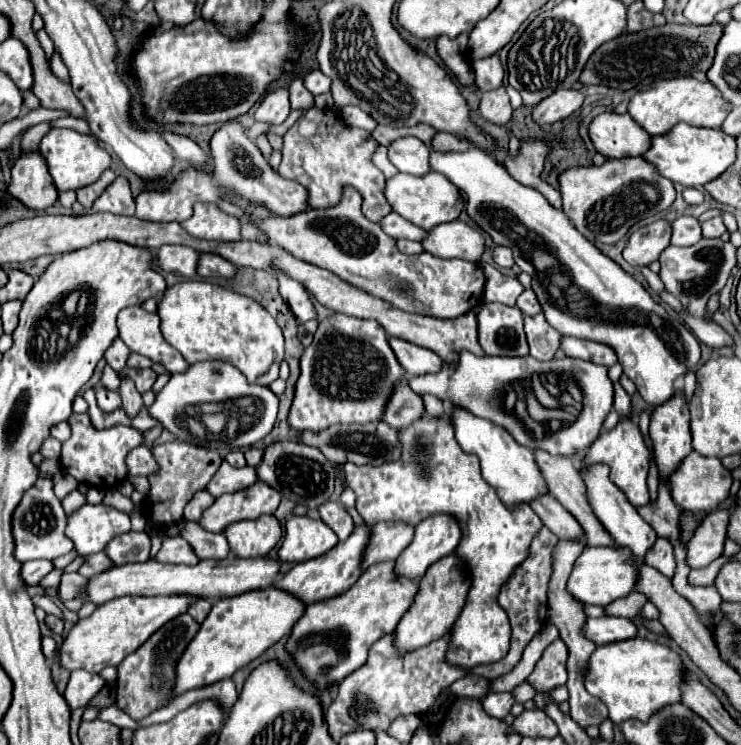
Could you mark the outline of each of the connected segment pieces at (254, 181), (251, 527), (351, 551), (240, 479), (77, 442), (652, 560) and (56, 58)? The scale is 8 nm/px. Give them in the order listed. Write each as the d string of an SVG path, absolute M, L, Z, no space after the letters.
M227 122L223 124L221 130L215 132L215 136L211 138L211 164L213 164L213 170L205 172L205 170L195 170L195 168L189 168L185 172L181 172L179 180L169 186L165 192L143 192L137 196L137 218L141 220L147 220L147 222L183 222L191 216L193 212L193 204L197 202L217 202L221 200L221 192L223 188L227 192L233 192L233 194L239 194L241 198L249 200L251 204L265 204L271 214L279 214L279 216L291 216L291 214L297 214L297 212L303 212L307 210L307 190L295 182L295 180L283 180L271 166L269 162L263 158L263 154L259 152L257 144L253 144L245 130L241 128L239 122Z
M259 516L259 520L241 520L239 524L231 524L223 534L235 556L265 556L281 540L281 524L275 516Z
M369 524L355 526L353 534L345 542L335 544L335 548L331 548L331 552L325 552L323 556L319 556L315 560L307 560L307 562L295 564L281 578L281 582L277 582L275 586L295 594L305 604L311 604L311 602L317 602L317 600L325 600L325 598L333 598L333 596L345 592L347 588L351 588L357 582L357 578L363 572L359 568L359 564L363 562L363 548L367 548L367 540L369 538L371 538L371 526Z
M223 462L219 466L219 470L215 472L215 476L211 478L207 490L213 498L219 498L225 492L237 492L243 488L249 488L255 480L257 480L255 468L249 468L249 466L235 468L235 466Z
M73 414L69 420L71 426L71 438L63 442L61 448L61 470L73 476L81 484L93 484L97 488L115 488L117 482L123 482L127 478L127 466L125 456L131 448L137 448L143 444L143 434L131 426L111 426L107 430L95 430L89 422L87 414Z
M657 538L655 546L645 556L645 564L653 566L655 570L659 570L667 578L673 578L675 568L677 568L677 562L673 556L673 546L665 538Z
M54 50L53 56L51 58L51 68L53 73L62 81L69 81L68 69L64 62L61 60L60 54L57 50Z

